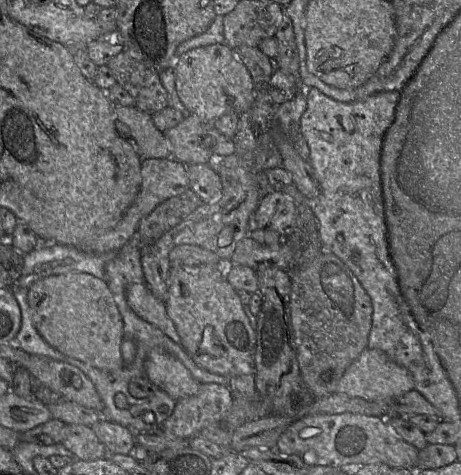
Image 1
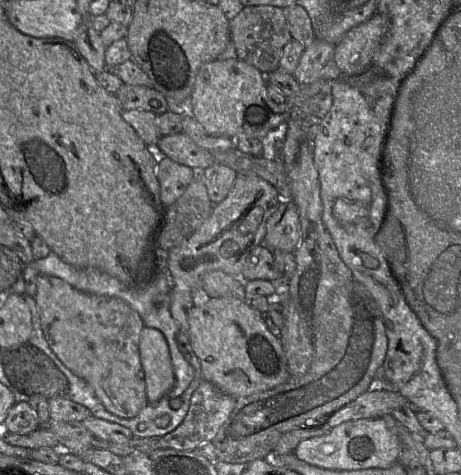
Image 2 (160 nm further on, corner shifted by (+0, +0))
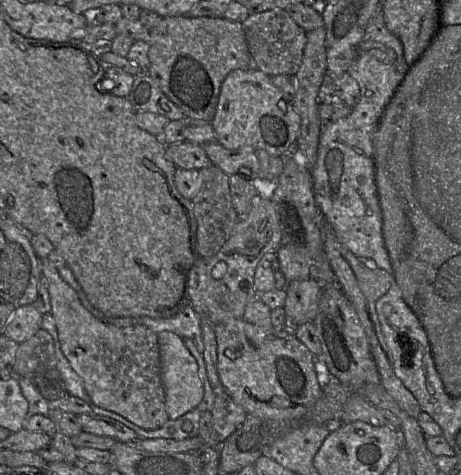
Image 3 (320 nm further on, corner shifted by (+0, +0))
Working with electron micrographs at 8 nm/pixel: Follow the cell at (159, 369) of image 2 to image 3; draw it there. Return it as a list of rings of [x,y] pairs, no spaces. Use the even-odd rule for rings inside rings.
[[[169,331],[157,334],[160,352],[160,375],[165,392],[166,411],[169,419],[175,420],[198,407],[204,396],[203,383],[198,375],[198,364],[185,346],[183,339]]]

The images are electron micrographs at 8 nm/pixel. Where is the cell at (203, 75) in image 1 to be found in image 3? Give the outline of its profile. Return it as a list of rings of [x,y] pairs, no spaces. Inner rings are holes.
[[[251,67],[233,70],[226,76],[221,85],[217,109],[211,125],[214,129],[215,141],[225,148],[252,148],[255,152],[262,149],[272,156],[285,157],[295,150],[301,117],[296,112],[293,103],[287,100],[284,92],[273,84],[271,77],[258,68]]]

